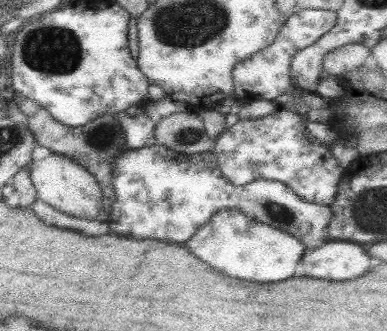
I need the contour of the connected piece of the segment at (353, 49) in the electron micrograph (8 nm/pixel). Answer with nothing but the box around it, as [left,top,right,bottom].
[321,44,370,76]

